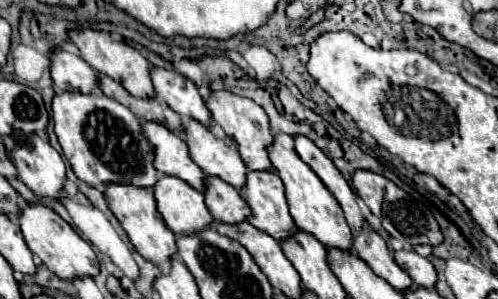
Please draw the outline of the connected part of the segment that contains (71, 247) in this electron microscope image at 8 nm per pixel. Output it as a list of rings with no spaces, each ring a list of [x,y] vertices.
[[[28,203],[26,209],[20,209],[18,225],[22,229],[22,235],[24,235],[30,251],[34,255],[38,255],[40,261],[60,279],[74,281],[78,277],[96,277],[100,273],[100,263],[98,263],[96,253],[90,247],[90,243],[86,243],[64,219],[60,219],[46,205]]]

